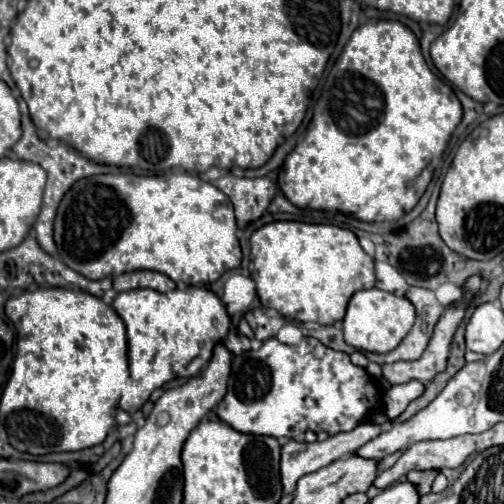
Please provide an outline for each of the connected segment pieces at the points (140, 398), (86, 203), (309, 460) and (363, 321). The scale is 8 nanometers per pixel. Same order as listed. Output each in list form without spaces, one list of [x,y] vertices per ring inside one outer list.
[[[184,287],[166,293],[154,289],[130,289],[118,293],[112,307],[122,317],[128,337],[128,363],[130,363],[132,381],[128,391],[120,399],[120,409],[124,411],[138,411],[150,399],[150,393],[154,389],[162,387],[166,381],[174,377],[198,375],[204,369],[204,365],[208,365],[214,347],[226,339],[232,323],[232,317],[228,315],[226,305],[220,301],[220,297],[210,289],[202,289],[202,287]]]
[[[188,173],[140,177],[140,175],[96,175],[78,181],[62,199],[54,221],[54,241],[60,259],[88,279],[116,277],[120,273],[150,269],[186,285],[210,285],[222,273],[236,269],[242,261],[236,237],[234,209],[228,197],[214,185]]]
[[[364,423],[364,425],[358,425],[354,431],[348,431],[348,433],[338,433],[338,435],[332,435],[324,441],[314,441],[314,443],[306,443],[306,441],[288,441],[284,447],[282,447],[282,459],[280,459],[280,481],[282,481],[282,493],[284,495],[290,495],[294,493],[296,489],[296,481],[306,475],[306,473],[312,473],[312,471],[318,471],[320,467],[326,467],[330,465],[332,461],[340,459],[340,457],[346,457],[346,455],[352,455],[360,445],[368,443],[370,439],[378,437],[382,431],[380,425],[376,423]]]
[[[362,289],[356,291],[348,303],[348,311],[344,317],[344,339],[358,351],[372,353],[388,353],[396,349],[396,345],[408,335],[416,319],[414,305],[406,297],[398,297],[394,293],[382,289]]]

